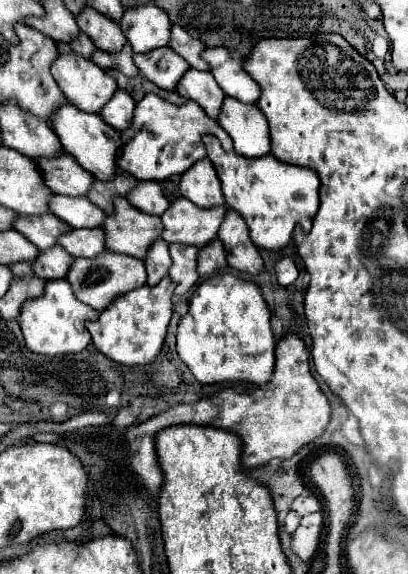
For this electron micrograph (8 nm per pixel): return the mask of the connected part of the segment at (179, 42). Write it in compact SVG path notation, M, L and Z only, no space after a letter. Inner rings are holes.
M172 26L172 34L170 34L170 44L168 44L176 54L180 54L192 68L196 70L208 70L208 64L202 62L200 58L200 50L204 50L204 44L196 38L192 38L184 28L180 26Z

